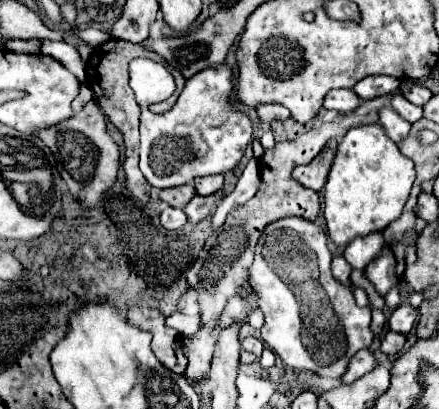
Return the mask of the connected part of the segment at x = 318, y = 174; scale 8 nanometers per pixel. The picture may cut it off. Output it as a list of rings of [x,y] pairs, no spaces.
[[[329,140],[327,146],[323,148],[323,152],[319,152],[319,156],[315,156],[315,160],[311,160],[311,164],[299,166],[293,170],[293,178],[301,186],[319,192],[325,186],[325,180],[327,180],[327,174],[331,170],[335,152],[337,152],[337,142]]]

